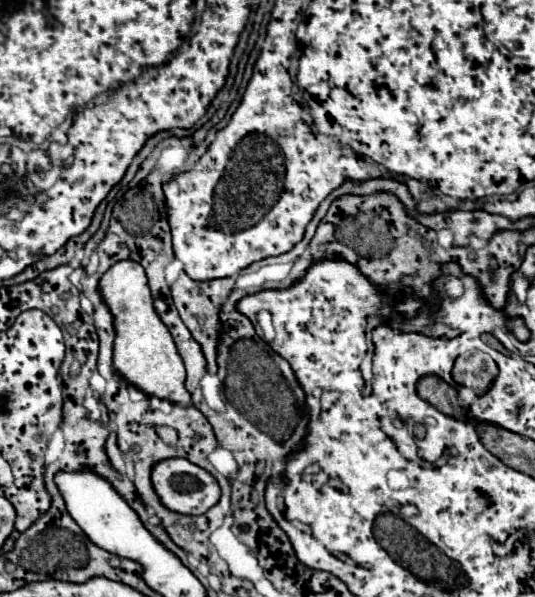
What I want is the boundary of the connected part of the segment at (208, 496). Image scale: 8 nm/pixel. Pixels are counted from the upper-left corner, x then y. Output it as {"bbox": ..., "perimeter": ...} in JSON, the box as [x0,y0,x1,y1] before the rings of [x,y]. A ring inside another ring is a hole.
{"bbox":[152,459,220,515],"perimeter":[[[164,459],[158,461],[152,467],[152,485],[156,495],[160,497],[160,503],[176,513],[186,513],[186,515],[202,515],[204,511],[208,511],[214,503],[218,503],[220,499],[220,487],[216,483],[216,479],[206,473],[204,469],[192,465],[186,459]]]}

